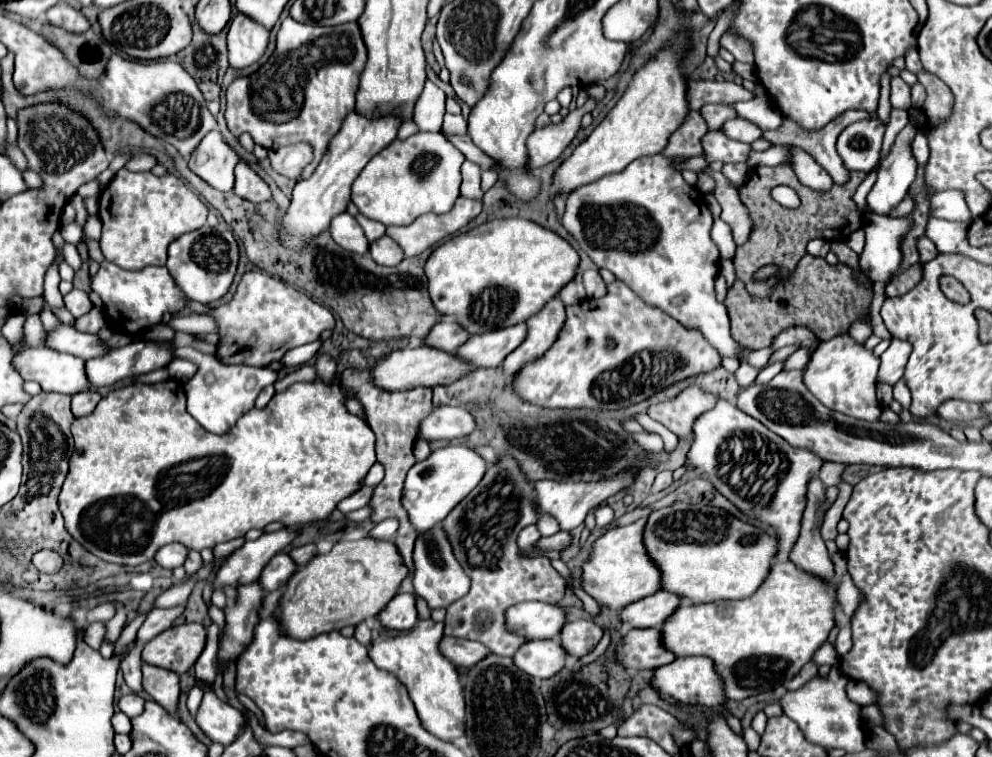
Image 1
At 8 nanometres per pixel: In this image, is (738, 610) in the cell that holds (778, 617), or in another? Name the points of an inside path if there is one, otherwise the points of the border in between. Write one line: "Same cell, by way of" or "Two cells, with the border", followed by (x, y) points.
Same cell, by way of (758, 620)

